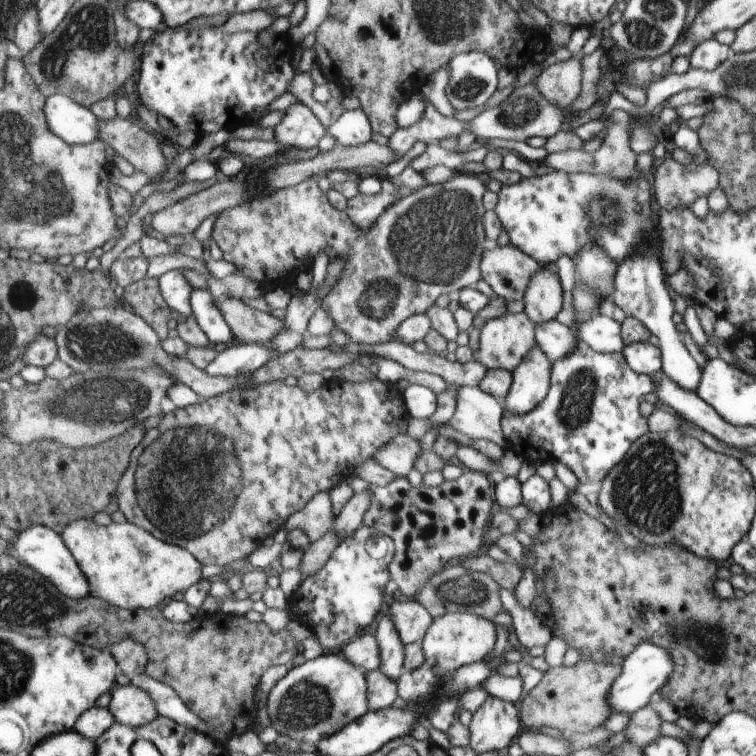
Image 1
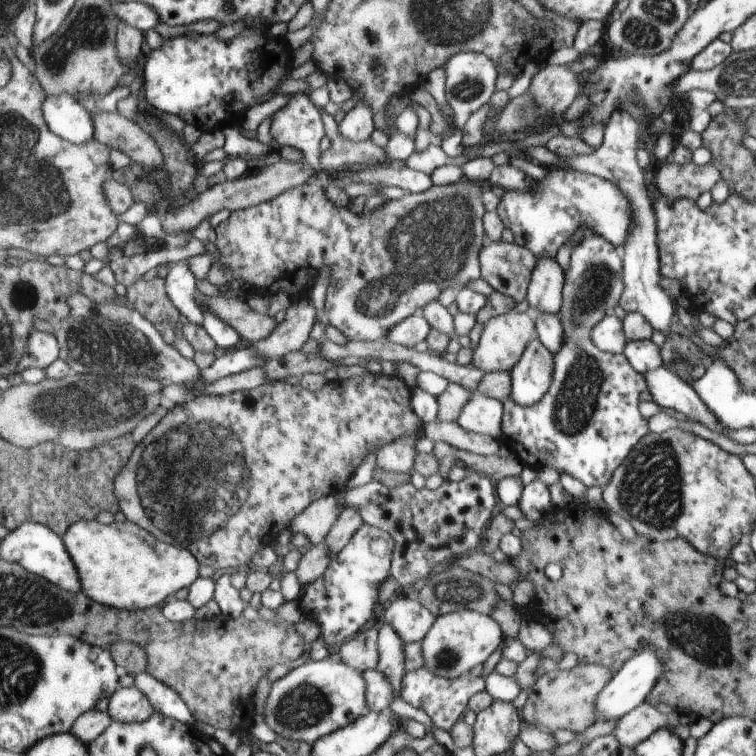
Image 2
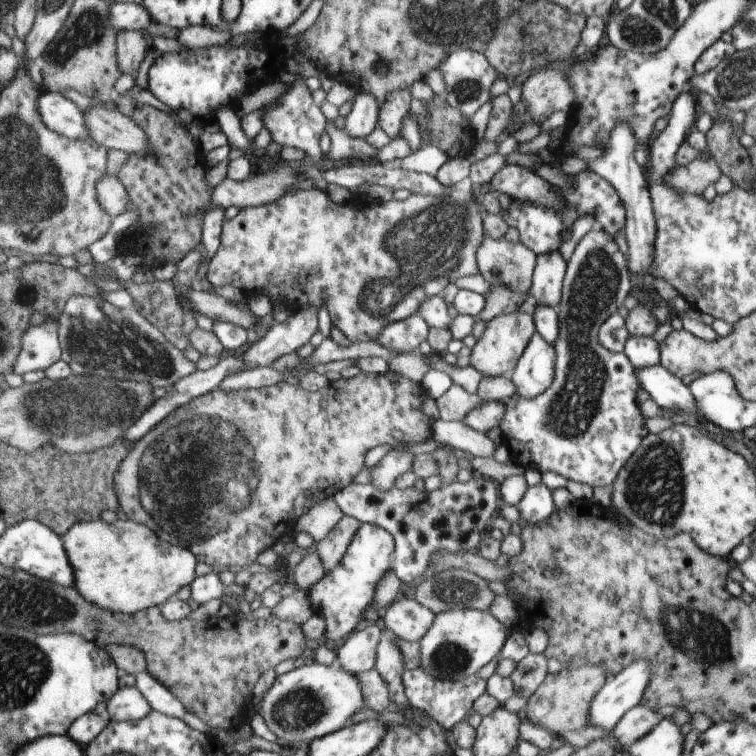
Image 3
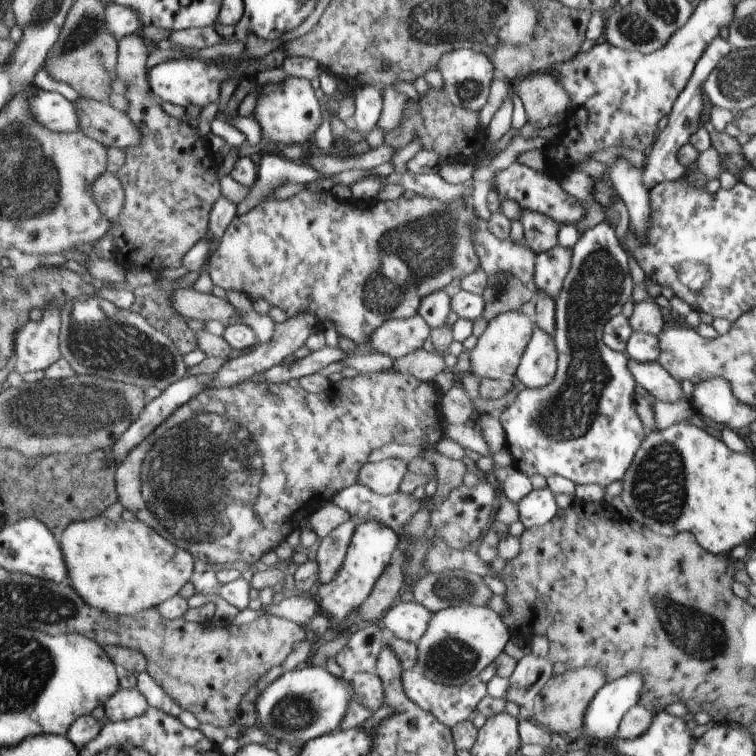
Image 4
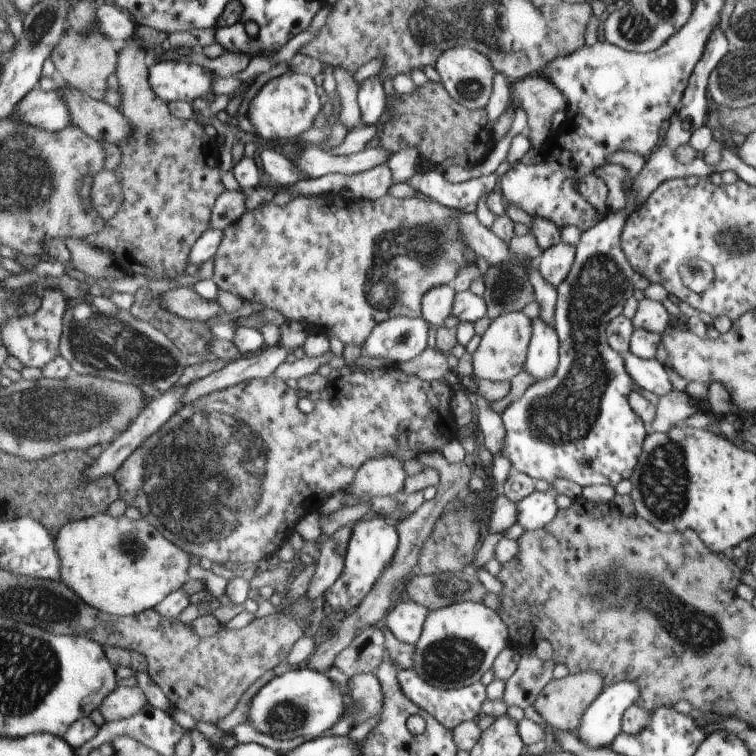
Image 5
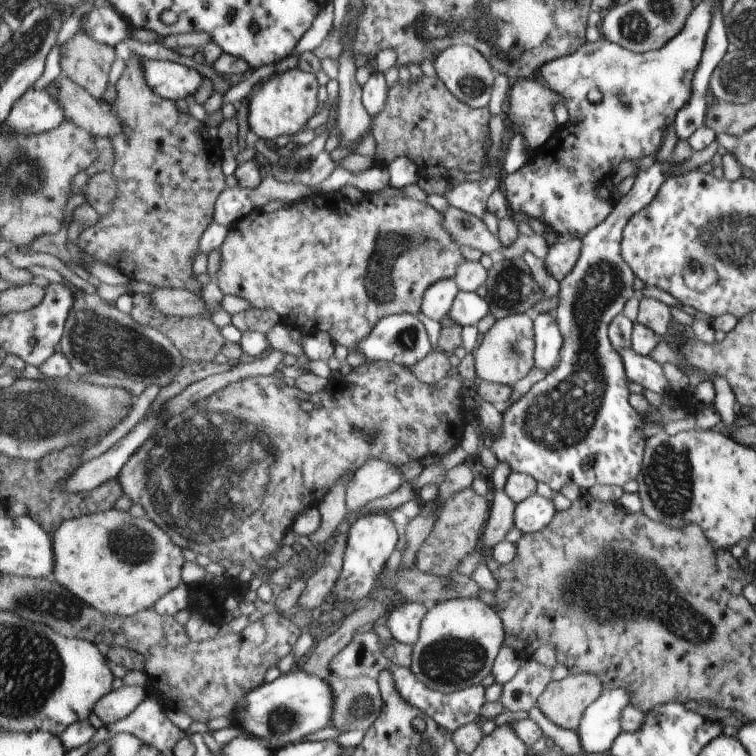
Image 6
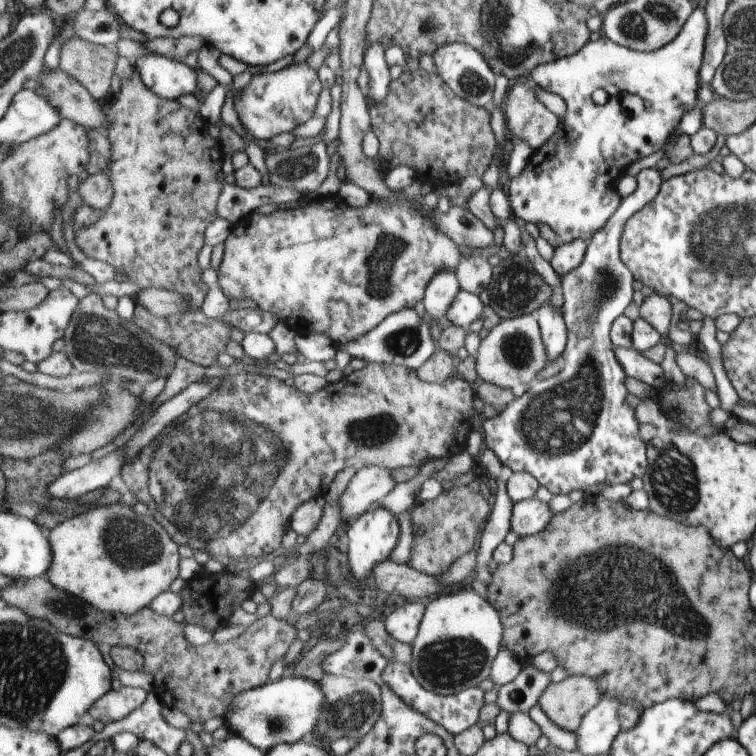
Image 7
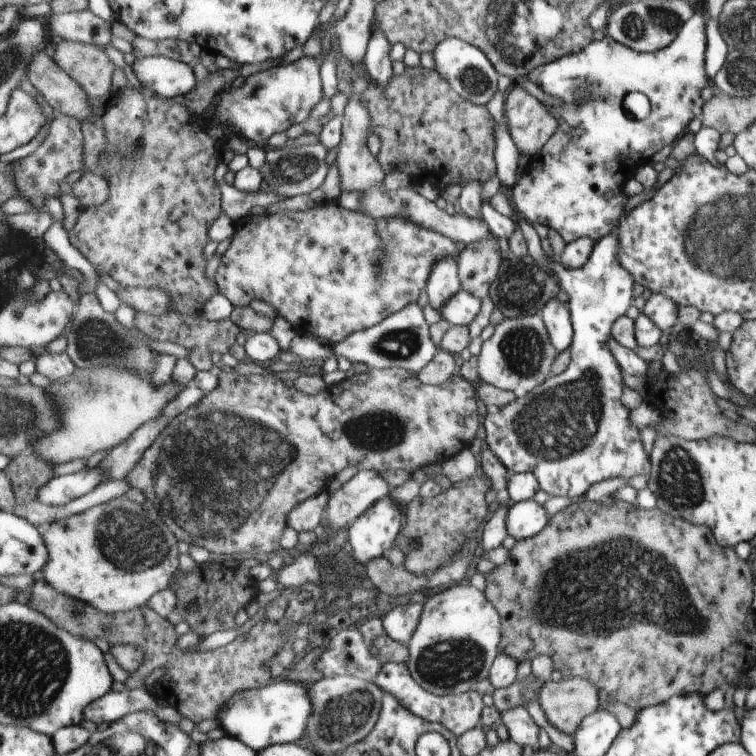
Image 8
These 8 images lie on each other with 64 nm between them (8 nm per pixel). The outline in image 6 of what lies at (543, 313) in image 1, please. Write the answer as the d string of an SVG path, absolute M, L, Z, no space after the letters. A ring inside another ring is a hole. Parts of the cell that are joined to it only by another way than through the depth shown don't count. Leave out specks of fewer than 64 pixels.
M579 238L557 241L549 246L544 266L560 282L576 266L581 250L582 240Z

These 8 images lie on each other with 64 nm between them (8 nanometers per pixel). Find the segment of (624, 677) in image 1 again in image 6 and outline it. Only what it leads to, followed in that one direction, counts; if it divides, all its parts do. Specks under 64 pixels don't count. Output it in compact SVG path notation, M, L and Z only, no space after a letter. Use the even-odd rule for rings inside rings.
M626 688L603 690L600 698L585 711L580 726L575 730L580 739L580 746L586 754L603 754L611 750L614 739L621 733L622 710L630 703L630 692Z

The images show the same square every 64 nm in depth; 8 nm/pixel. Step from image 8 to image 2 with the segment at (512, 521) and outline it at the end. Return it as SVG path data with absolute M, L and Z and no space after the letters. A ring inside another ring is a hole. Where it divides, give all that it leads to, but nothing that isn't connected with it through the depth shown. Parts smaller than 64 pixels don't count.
M535 478L532 484L525 485L518 506L524 517L532 522L542 520L542 516L548 515L554 508L548 487L539 478Z

